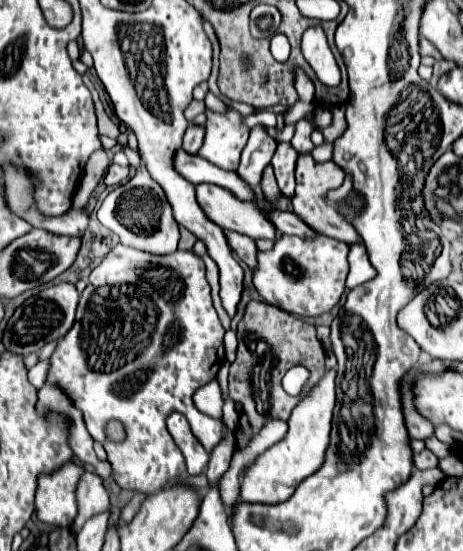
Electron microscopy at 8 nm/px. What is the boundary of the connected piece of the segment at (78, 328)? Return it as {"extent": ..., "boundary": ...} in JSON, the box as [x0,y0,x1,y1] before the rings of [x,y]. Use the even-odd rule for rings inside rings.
{"extent":[48,245,224,493],"boundary":[[[116,245],[106,257],[104,261],[90,273],[90,283],[88,287],[84,289],[84,293],[80,295],[80,303],[78,303],[78,311],[76,311],[76,321],[72,325],[72,329],[66,333],[66,337],[58,343],[56,351],[52,353],[50,357],[50,371],[48,371],[48,383],[56,383],[60,385],[70,397],[72,401],[76,403],[78,409],[82,409],[84,413],[84,421],[86,421],[86,427],[88,427],[88,433],[94,437],[94,441],[100,441],[108,453],[108,461],[112,465],[112,475],[114,479],[118,481],[118,485],[122,489],[130,489],[130,491],[140,491],[140,493],[156,493],[160,491],[164,485],[168,485],[170,481],[174,481],[176,477],[184,477],[184,457],[180,453],[180,449],[176,447],[172,435],[168,433],[166,429],[166,417],[172,413],[172,411],[180,411],[188,417],[188,423],[192,425],[192,433],[196,435],[196,439],[204,445],[206,451],[212,451],[212,447],[220,441],[222,437],[222,421],[214,419],[214,417],[208,417],[208,415],[202,415],[196,407],[194,407],[194,401],[192,401],[192,395],[194,391],[208,383],[220,369],[220,363],[224,361],[224,327],[220,325],[220,319],[218,319],[218,313],[212,305],[212,297],[210,297],[210,285],[204,277],[204,261],[200,257],[196,257],[192,251],[176,251],[176,253],[170,253],[170,255],[164,255],[164,257],[158,257],[158,255],[150,255],[150,253],[144,253],[144,251],[136,251],[132,247],[124,247],[124,245]],[[110,419],[120,419],[124,423],[124,429],[126,429],[126,439],[120,441],[120,443],[114,443],[114,441],[108,441],[106,435],[104,435],[104,425],[110,421]]]}

